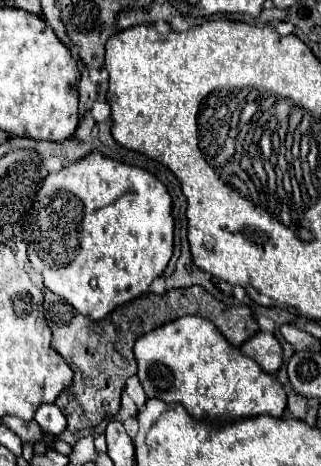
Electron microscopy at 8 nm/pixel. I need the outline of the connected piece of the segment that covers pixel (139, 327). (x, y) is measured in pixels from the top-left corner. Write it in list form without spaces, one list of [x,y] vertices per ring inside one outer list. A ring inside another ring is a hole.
[[[42,289],[44,293],[44,317],[48,327],[52,329],[52,347],[64,357],[64,361],[74,371],[72,385],[58,395],[56,405],[68,419],[68,429],[72,433],[94,427],[102,419],[112,417],[120,409],[120,393],[124,389],[124,383],[130,375],[136,375],[136,359],[132,353],[132,343],[146,331],[152,331],[154,327],[174,321],[174,315],[182,317],[182,311],[190,307],[190,299],[186,295],[178,295],[178,303],[174,303],[174,295],[166,299],[164,295],[146,293],[126,305],[120,305],[110,315],[110,323],[92,321],[78,313],[70,303],[66,303],[62,297],[54,295],[52,291]]]

